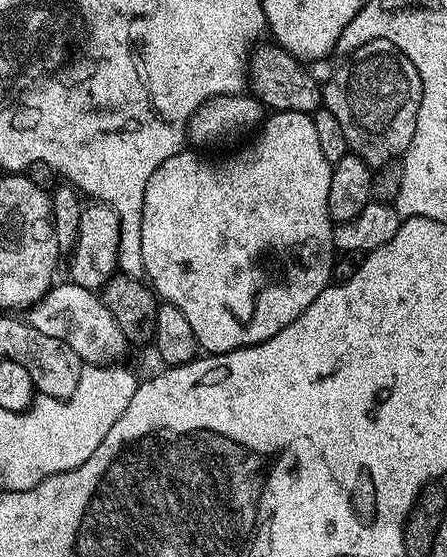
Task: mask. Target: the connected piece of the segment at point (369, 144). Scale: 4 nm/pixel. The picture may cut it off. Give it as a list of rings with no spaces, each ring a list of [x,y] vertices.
[[[366,41],[322,87],[322,103],[338,117],[346,133],[348,150],[375,169],[399,160],[414,137],[418,109],[422,101],[422,81],[418,69],[390,41]]]

